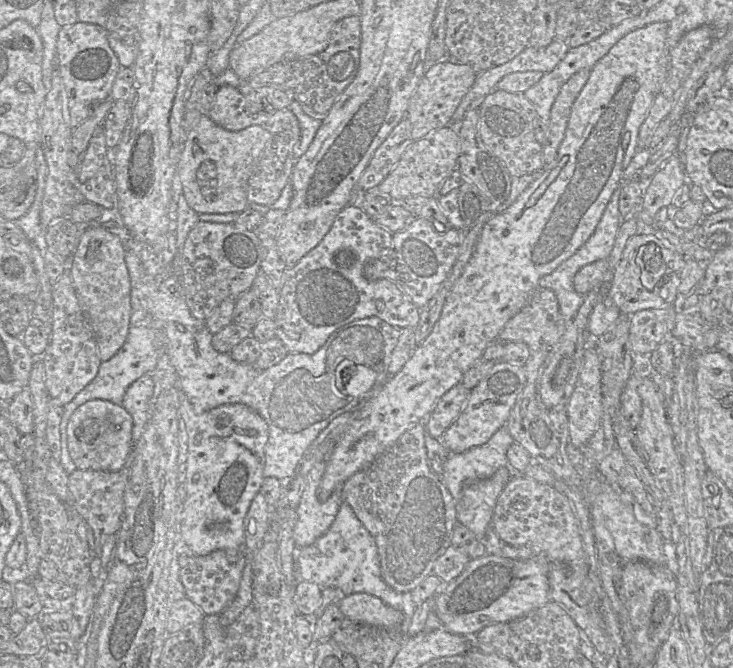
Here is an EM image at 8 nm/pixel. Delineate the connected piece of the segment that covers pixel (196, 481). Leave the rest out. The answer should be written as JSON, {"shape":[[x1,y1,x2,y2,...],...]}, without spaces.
{"shape":[[164,354,158,359,157,366,152,374,150,374,154,383,155,409,176,408,178,412,179,423,183,425,183,429,187,434,187,451,183,461,180,461,182,468,182,482,185,491,185,498,181,509,180,535,185,542,188,549,195,555,205,556,217,550,223,550,228,553,241,553,244,548,245,532,244,519,249,510,249,507,259,494,263,481,265,479,263,474,265,461,265,445,268,441,268,427,264,419,255,411,244,404,226,404,209,411,198,412,190,403,186,395,178,388,178,376,174,367,170,364,167,354]]}

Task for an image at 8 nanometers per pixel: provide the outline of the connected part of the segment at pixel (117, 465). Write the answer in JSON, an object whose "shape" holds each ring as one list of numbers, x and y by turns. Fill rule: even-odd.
{"shape":[[90,400,69,418,66,434,68,453,77,470,115,472,124,468,132,443,133,419,119,405,106,400]]}

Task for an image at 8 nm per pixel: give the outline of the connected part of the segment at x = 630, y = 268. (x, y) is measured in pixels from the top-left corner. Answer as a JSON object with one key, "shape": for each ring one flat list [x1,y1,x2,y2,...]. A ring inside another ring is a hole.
{"shape":[[636,233,628,240,619,262,613,269,611,280,607,286,607,295,621,313,626,315,632,315,641,310,673,305,679,294,679,273,684,262,683,255,665,248,657,236],[655,254,662,256,667,268,664,276,656,284,653,282,652,274,646,268,648,261]]}

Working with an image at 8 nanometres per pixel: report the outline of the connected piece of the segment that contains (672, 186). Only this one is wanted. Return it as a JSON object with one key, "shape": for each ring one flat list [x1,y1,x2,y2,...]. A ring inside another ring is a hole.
{"shape":[[679,155,673,156,650,179,645,190,641,212,636,220,646,225,653,223,656,213,663,207,669,207,677,189,686,184,687,179]]}

